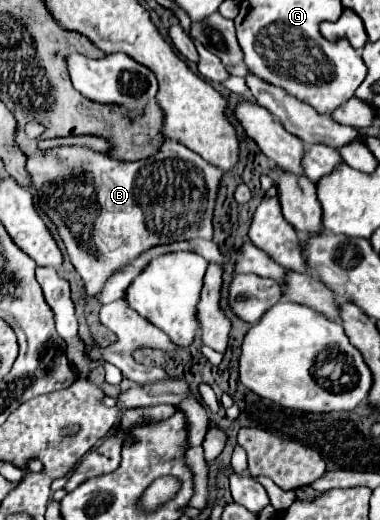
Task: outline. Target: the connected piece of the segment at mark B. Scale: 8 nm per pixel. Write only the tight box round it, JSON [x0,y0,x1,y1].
[27,139,223,297]

